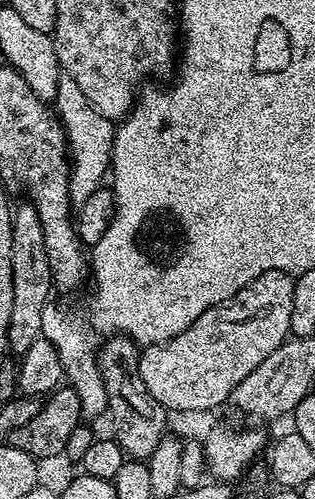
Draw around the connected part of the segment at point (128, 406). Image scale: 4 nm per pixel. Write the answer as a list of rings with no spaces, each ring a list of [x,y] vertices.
[[[113,335],[108,338],[105,346],[100,346],[97,353],[97,366],[101,368],[101,378],[107,391],[108,416],[113,416],[117,422],[113,425],[112,436],[121,444],[121,450],[129,459],[148,459],[159,447],[159,443],[167,436],[165,417],[167,410],[153,398],[151,391],[147,391],[147,383],[143,383],[143,375],[139,375],[139,359],[141,358],[139,346],[136,341],[124,335]]]

